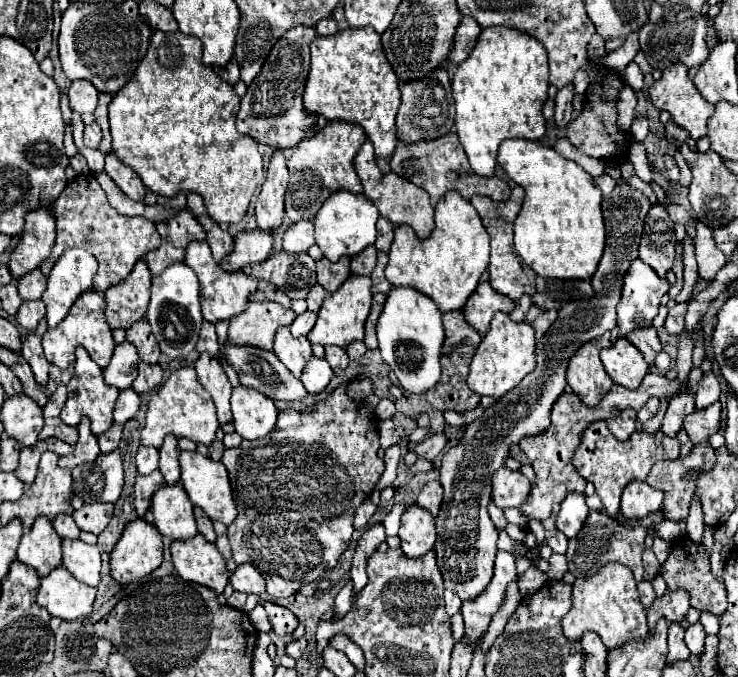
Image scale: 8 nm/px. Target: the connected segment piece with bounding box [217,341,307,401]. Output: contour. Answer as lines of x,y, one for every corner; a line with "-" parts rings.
225,341
223,347
219,349
217,361
221,365
229,365
237,371
241,385
245,387
253,387
257,391
261,391
263,395
267,395
269,399
277,401
277,399
285,399
285,401
297,401
303,399
307,395
303,383
291,375
291,371
277,359
277,355
273,351
261,351
259,347
233,347
233,343

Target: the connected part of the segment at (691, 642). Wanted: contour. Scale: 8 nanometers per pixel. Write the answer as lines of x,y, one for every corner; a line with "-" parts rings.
693,623
685,631
685,643
691,653
701,655
703,653
703,639
705,639
705,629
701,623

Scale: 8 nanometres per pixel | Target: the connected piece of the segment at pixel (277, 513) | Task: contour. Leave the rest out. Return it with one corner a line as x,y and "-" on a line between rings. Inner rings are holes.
341,383
327,399
317,401
307,409
301,409
301,411
287,409
287,411
279,413
275,429
269,435
265,435
265,439
255,439
255,441
243,439
239,447
231,447
231,449
223,451
221,463
227,467
227,473
231,479
231,489
233,489
233,499
237,503
237,511
239,511
235,523
227,527
229,529
229,543
233,549
233,559
237,565
251,563
253,567
257,567
259,573
263,573
263,577
267,581
269,595
275,599
283,599
283,597
291,595
291,577
321,577
323,571
335,567
335,563
339,561
343,551
349,547
351,535
355,531
355,527
353,527
355,509
369,497
369,493
373,491
373,487
377,485
377,481
385,469
385,463
377,457
377,451
379,451
379,433
375,429
377,417
375,417
373,409
369,409
363,401
353,401
347,395
347,387
349,387
349,383

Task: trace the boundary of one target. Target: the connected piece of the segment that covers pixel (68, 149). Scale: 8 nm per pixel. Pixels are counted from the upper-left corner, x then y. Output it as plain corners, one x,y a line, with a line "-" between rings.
67,123
65,125
65,153
69,155
69,157
75,157
75,155
81,155
81,151
77,149
77,145
75,145
75,141
73,141
73,123

